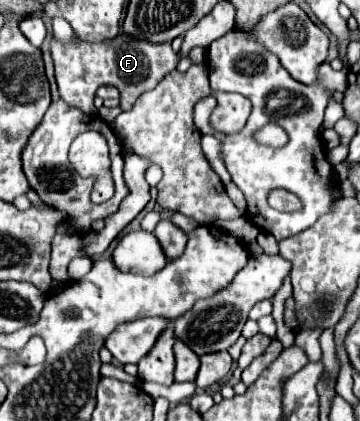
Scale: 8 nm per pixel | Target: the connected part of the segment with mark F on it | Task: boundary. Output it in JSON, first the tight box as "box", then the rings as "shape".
{"box":[51,33,181,113],"shape":[[[119,33],[111,41],[81,41],[77,35],[65,45],[51,39],[51,57],[55,65],[55,79],[59,85],[59,95],[69,105],[81,109],[83,113],[95,113],[95,93],[101,85],[113,85],[121,93],[121,107],[129,111],[143,91],[153,89],[167,73],[177,69],[181,55],[173,51],[171,43],[151,45],[149,41],[139,41],[127,33]]]}

